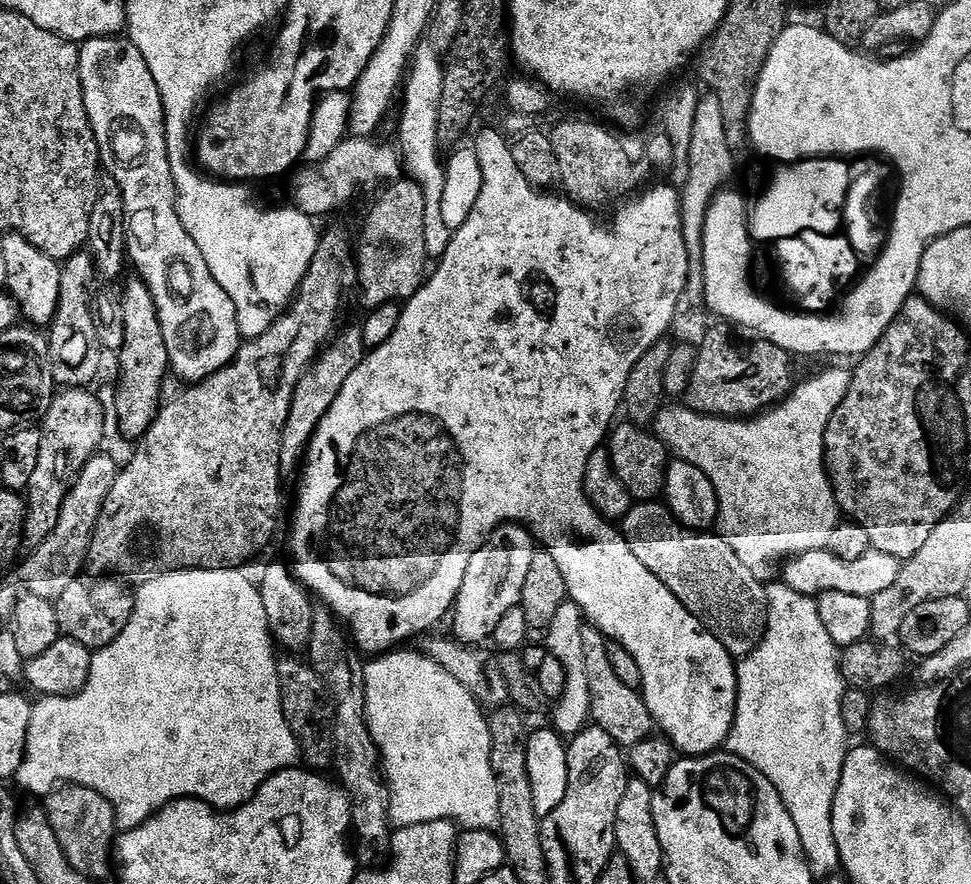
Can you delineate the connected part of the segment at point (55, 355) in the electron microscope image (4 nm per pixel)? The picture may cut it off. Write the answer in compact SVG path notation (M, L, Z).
M81 250L63 261L60 270L60 293L58 310L51 324L47 325L48 363L52 366L52 377L60 386L88 386L100 372L101 349L96 343L96 327L92 317L92 283L97 282L95 263L87 251Z

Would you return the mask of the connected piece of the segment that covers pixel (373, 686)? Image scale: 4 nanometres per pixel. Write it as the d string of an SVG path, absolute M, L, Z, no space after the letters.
M393 650L391 652L385 652L383 654L377 655L369 664L365 663L363 665L362 671L364 674L364 715L368 722L369 734L376 744L376 748L380 752L380 758L382 761L382 775L386 781L386 787L388 790L388 819L391 821L396 828L405 828L406 826L414 826L415 824L421 824L422 822L434 822L435 820L450 820L453 824L459 826L464 830L471 830L473 828L487 828L489 830L495 829L500 823L500 815L498 814L498 782L494 778L494 770L492 769L492 763L490 762L490 750L492 749L492 735L488 729L488 720L486 719L486 712L475 697L469 693L454 676L451 676L438 664L436 661L432 661L428 655L420 650L415 650L415 652L400 652L404 650Z

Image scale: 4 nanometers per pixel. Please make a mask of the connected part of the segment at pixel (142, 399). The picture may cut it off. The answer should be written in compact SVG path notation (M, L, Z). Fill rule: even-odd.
M132 274L124 284L124 289L118 292L120 305L120 317L124 327L124 341L118 353L120 359L120 385L116 388L116 424L120 432L131 442L139 441L150 430L150 426L156 421L156 414L162 407L160 400L160 379L169 375L170 365L166 342L162 338L162 326L158 322L158 310L154 306L154 294L146 286L146 282L139 276Z

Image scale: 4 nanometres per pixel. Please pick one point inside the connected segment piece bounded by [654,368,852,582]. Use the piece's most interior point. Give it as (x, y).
(776, 502)

